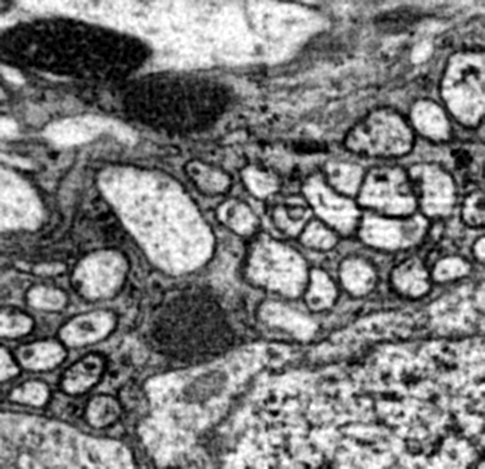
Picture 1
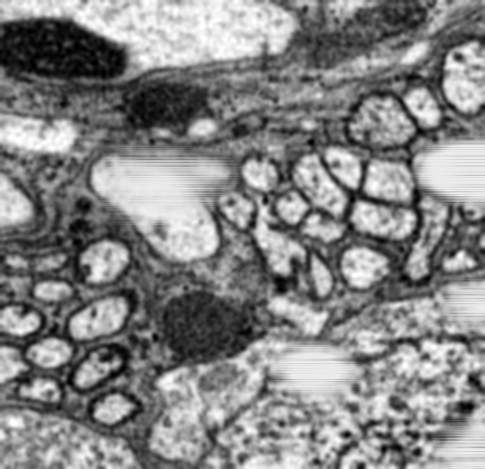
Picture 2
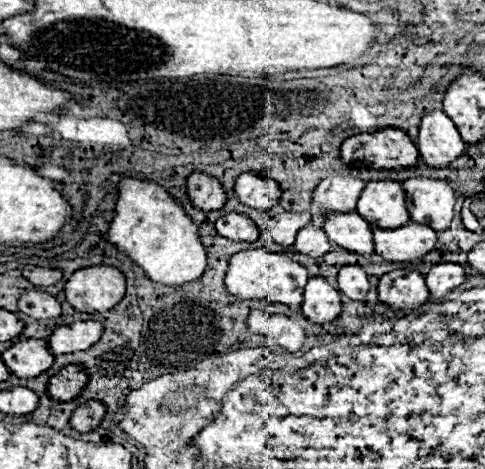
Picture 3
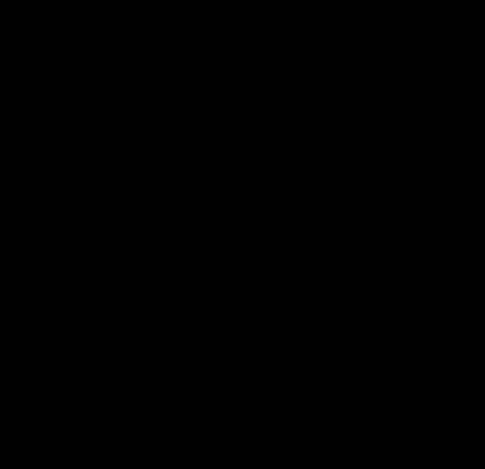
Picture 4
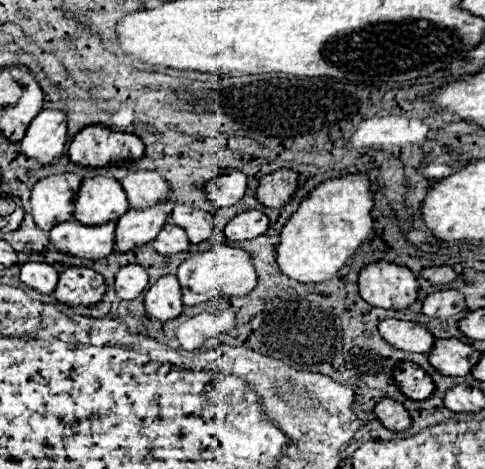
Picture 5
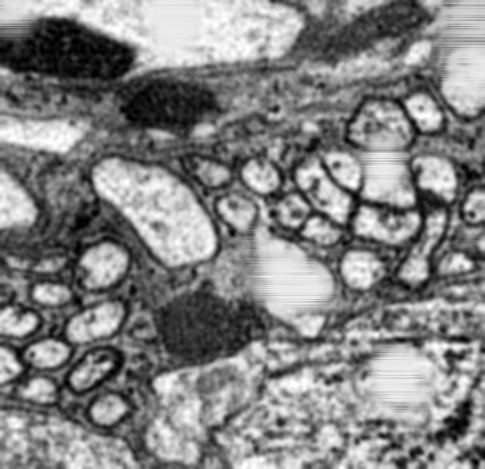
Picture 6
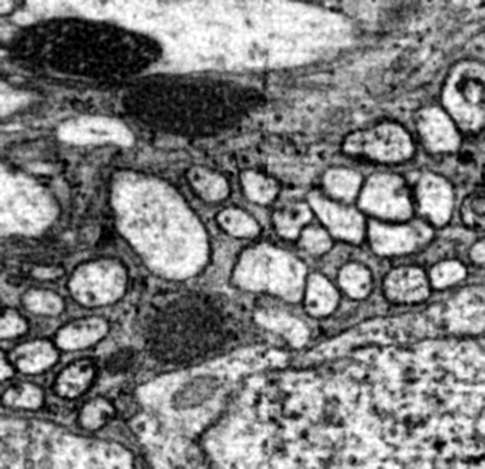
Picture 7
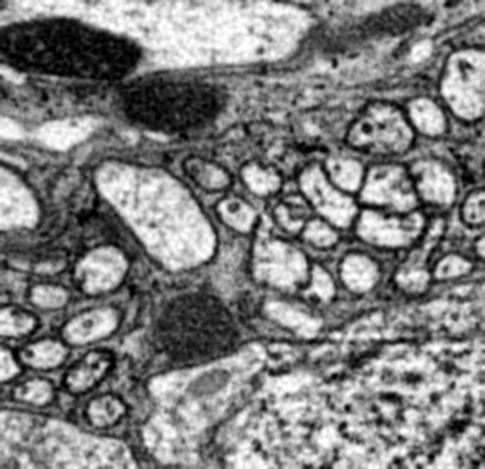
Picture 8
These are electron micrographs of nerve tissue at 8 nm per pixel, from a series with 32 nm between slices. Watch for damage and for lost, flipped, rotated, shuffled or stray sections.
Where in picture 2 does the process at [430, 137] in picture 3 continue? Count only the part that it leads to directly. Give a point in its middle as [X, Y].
[418, 100]

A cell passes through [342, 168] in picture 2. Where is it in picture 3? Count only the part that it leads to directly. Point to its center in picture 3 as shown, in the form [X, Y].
[337, 191]

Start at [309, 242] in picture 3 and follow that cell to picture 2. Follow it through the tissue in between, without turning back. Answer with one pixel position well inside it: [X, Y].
[321, 226]

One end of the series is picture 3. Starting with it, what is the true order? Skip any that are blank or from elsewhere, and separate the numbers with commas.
3, 5, 7, 1, 8, 6, 2

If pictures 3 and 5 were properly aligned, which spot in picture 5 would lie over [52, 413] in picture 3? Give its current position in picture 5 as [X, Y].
[432, 413]

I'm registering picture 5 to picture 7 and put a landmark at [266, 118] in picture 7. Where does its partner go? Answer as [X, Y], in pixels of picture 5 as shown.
[218, 118]

